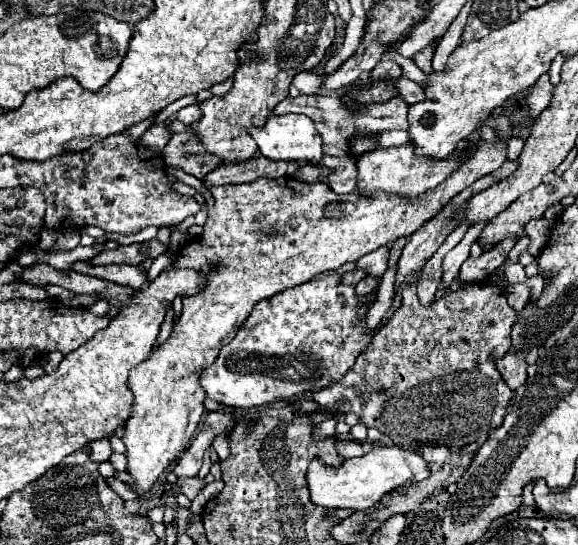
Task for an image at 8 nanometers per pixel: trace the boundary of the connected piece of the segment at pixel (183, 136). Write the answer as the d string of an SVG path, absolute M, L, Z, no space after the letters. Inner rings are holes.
M175 119L168 124L168 130L172 132L172 138L168 146L162 150L162 158L166 166L184 170L186 174L192 174L200 180L214 168L222 166L222 160L218 156L208 154L204 150L204 146L200 144L200 138L190 126Z

